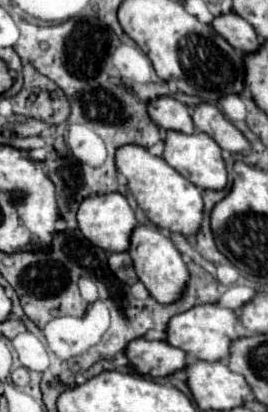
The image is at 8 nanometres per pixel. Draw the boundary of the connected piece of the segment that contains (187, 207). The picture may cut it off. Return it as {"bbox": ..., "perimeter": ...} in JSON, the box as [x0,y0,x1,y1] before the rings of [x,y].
{"bbox":[117,146,203,236],"perimeter":[[[123,146],[117,154],[117,170],[127,178],[127,186],[137,206],[151,218],[151,222],[165,232],[181,236],[195,236],[203,222],[203,190],[187,182],[177,170],[173,170],[163,158],[157,158],[141,146]]]}

